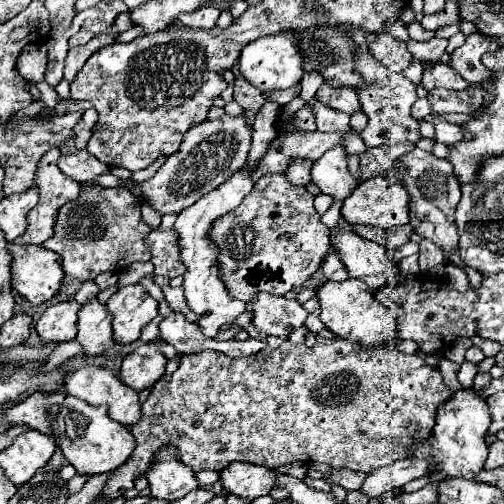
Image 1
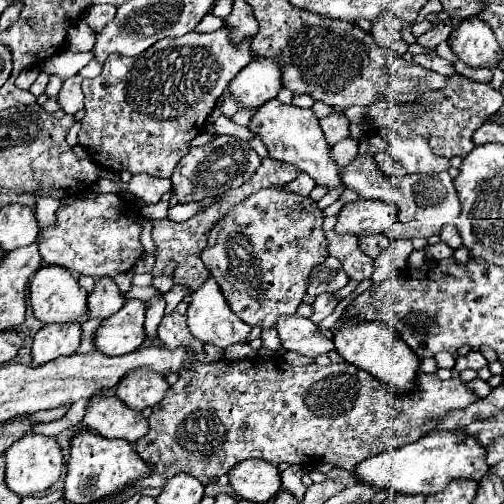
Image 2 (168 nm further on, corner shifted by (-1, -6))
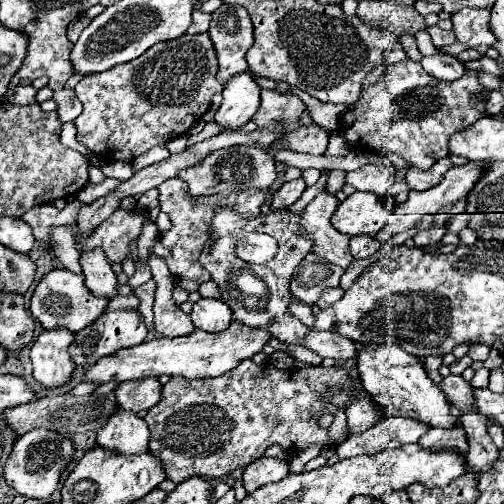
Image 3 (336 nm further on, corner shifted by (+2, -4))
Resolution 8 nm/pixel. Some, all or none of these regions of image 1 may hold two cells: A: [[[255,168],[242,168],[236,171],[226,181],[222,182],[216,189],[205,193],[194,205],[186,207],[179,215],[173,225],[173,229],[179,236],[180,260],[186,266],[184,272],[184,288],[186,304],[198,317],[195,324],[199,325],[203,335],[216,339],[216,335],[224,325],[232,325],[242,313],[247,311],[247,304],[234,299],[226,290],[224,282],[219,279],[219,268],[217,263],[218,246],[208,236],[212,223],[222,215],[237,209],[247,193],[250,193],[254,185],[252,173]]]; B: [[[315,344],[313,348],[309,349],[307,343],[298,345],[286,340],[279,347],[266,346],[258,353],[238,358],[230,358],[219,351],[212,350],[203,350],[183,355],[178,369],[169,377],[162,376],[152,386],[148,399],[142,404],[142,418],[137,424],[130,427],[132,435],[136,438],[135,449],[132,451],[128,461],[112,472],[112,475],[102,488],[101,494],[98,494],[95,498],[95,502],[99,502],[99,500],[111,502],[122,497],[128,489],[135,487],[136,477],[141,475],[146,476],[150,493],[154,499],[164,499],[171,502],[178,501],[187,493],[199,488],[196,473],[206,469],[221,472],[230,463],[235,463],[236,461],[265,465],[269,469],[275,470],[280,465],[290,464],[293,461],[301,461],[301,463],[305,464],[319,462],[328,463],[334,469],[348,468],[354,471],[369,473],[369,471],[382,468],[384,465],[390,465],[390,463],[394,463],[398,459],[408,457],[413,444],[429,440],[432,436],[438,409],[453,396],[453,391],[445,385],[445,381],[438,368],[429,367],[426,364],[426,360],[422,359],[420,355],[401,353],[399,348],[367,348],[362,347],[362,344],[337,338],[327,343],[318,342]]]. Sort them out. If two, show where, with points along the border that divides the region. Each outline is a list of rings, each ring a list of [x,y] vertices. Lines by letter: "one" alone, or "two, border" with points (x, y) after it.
A: one
B: two, border (195, 473), (179, 461), (175, 457), (176, 451), (168, 446), (156, 455), (146, 475)

